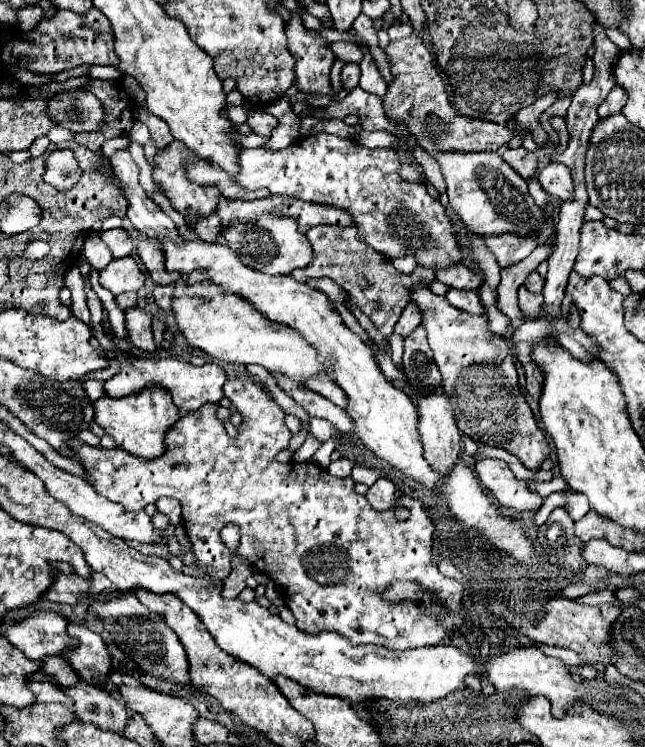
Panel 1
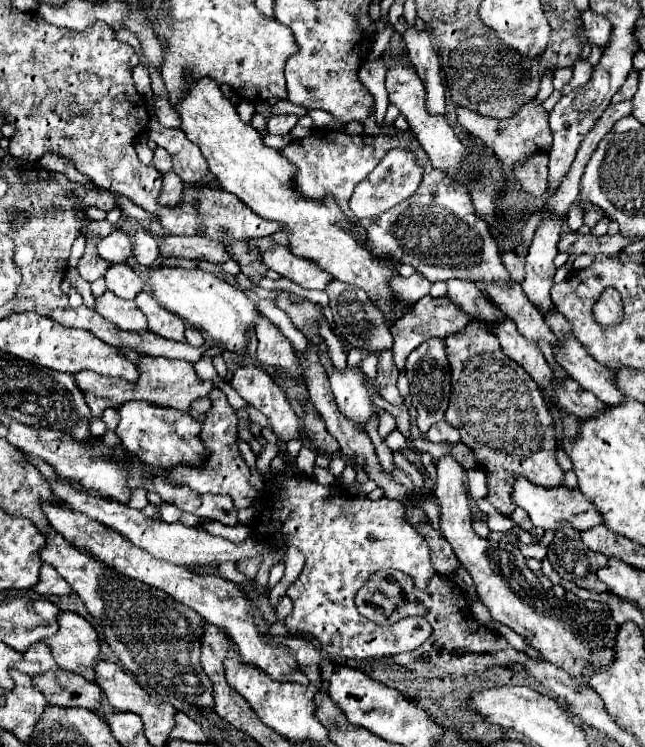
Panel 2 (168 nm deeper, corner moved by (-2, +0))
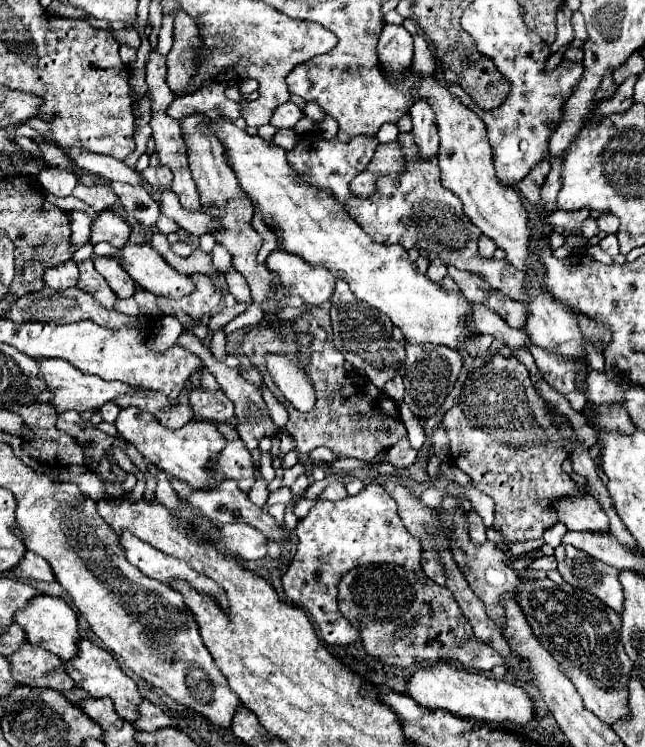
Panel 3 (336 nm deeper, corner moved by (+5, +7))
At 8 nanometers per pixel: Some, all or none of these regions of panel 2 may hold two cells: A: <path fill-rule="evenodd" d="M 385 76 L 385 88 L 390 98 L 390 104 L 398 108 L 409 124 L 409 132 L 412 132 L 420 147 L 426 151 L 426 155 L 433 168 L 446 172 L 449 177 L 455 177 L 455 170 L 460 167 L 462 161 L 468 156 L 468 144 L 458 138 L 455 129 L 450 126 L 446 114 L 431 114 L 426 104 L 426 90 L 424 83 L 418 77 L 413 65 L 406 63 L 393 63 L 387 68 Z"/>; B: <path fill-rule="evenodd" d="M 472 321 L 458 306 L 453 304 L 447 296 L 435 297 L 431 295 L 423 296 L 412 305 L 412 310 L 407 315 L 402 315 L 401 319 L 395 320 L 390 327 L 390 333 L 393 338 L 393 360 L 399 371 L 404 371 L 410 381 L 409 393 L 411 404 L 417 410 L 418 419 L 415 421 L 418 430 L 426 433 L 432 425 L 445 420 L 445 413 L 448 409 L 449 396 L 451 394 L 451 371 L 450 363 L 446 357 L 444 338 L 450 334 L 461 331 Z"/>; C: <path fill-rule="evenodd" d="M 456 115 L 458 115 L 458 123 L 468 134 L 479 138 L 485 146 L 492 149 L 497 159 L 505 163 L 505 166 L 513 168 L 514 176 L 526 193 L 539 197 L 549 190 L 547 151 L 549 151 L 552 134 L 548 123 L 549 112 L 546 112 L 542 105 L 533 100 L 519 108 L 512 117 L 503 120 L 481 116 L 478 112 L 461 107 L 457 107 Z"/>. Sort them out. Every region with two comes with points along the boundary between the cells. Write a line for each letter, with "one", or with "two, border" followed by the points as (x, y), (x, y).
A: one
B: two, border (443, 339), (435, 336), (421, 343), (407, 356), (404, 362), (405, 369)
C: two, border (546, 152), (538, 150), (512, 167)

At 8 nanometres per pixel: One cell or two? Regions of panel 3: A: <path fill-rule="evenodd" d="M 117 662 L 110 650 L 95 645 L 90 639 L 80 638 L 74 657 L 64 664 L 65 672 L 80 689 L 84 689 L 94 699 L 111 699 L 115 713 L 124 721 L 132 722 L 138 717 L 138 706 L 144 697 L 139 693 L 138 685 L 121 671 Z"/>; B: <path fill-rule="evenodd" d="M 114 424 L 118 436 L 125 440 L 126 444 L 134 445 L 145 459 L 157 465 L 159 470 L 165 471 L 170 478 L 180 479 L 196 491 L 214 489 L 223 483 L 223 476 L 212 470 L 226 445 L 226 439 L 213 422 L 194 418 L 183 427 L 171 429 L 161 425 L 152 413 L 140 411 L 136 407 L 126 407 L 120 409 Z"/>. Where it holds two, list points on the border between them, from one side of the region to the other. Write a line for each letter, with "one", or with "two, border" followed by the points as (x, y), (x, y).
A: one
B: one

